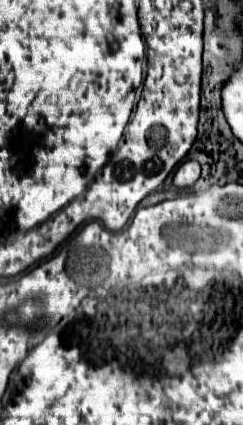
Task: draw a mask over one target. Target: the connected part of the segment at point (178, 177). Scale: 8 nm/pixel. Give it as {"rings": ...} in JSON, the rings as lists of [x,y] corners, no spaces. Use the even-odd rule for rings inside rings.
{"rings":[[[183,161],[173,175],[173,185],[175,187],[191,187],[199,179],[199,175],[201,175],[201,165],[197,161]]]}

